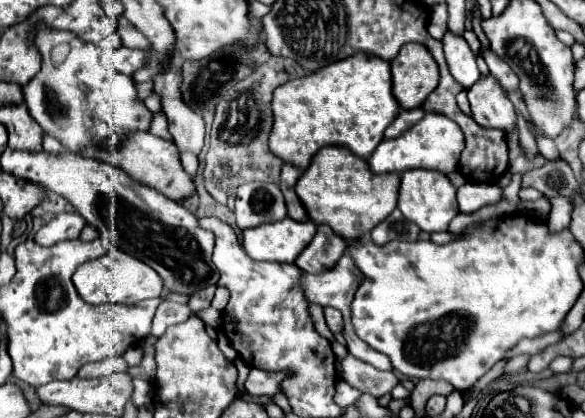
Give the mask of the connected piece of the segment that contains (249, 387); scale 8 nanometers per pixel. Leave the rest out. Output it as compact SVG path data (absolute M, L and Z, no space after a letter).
M251 369L247 381L245 381L245 391L251 395L275 395L281 391L283 375L279 371L261 371L261 369Z

